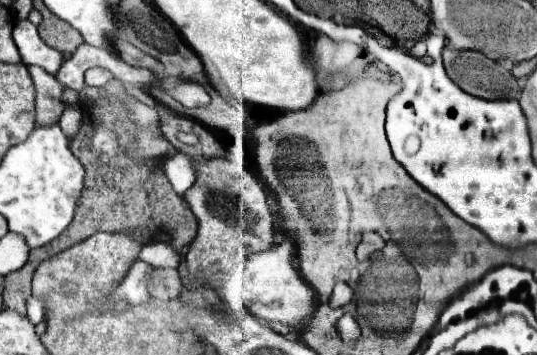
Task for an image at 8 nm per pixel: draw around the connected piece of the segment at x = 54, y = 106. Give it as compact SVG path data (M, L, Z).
M29 67L29 73L31 73L35 89L37 89L35 127L55 125L65 111L63 85L53 75L49 75L43 67Z

